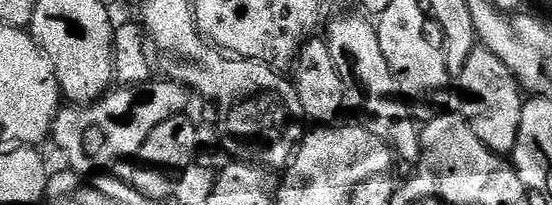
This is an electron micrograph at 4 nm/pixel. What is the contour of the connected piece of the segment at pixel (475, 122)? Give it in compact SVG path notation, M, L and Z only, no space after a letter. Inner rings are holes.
M478 48L471 52L471 56L467 56L467 64L463 64L459 82L462 94L462 106L459 106L459 110L464 114L471 132L475 132L475 136L479 136L483 144L487 144L491 153L512 155L519 140L519 120L523 120L526 99L511 68L507 68L507 64L503 64L503 60L495 56L495 52Z

